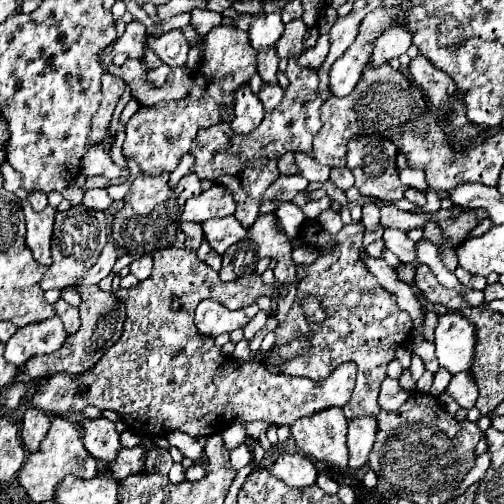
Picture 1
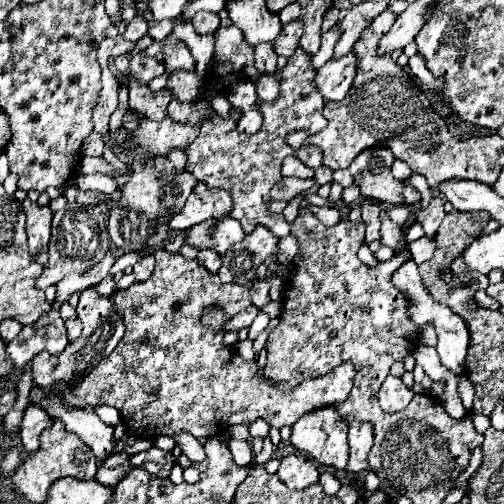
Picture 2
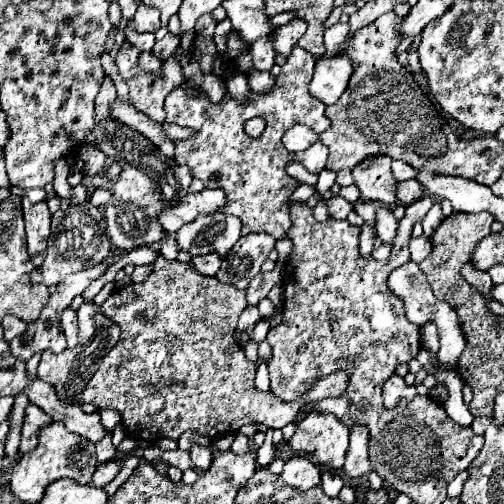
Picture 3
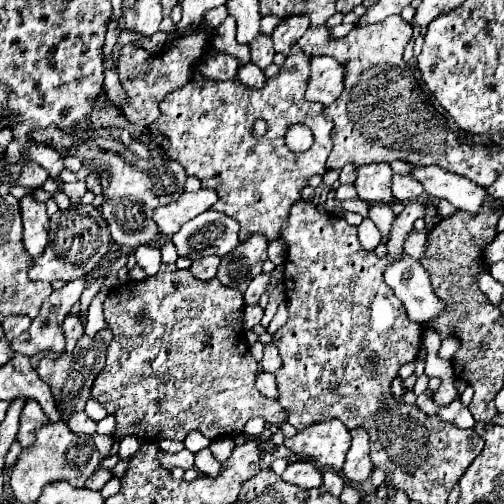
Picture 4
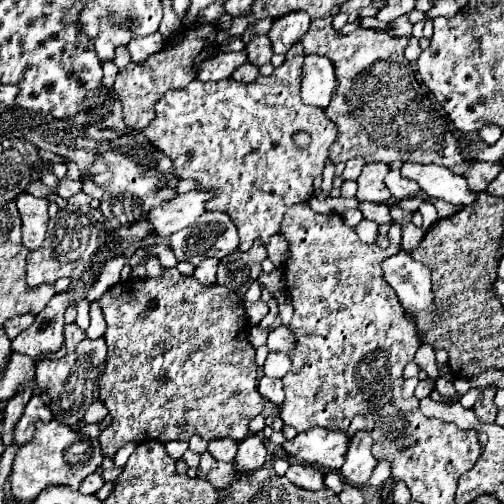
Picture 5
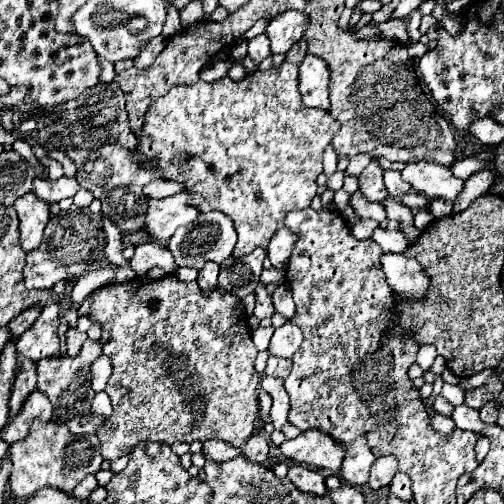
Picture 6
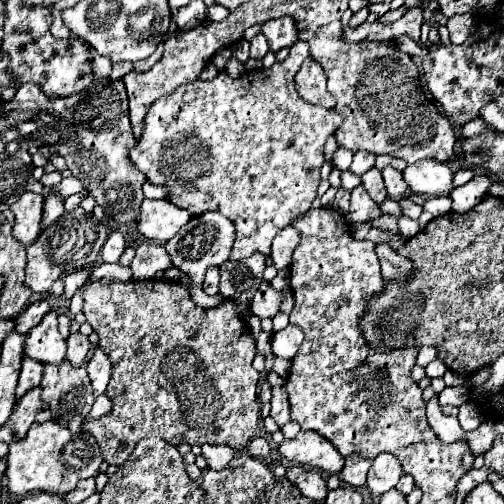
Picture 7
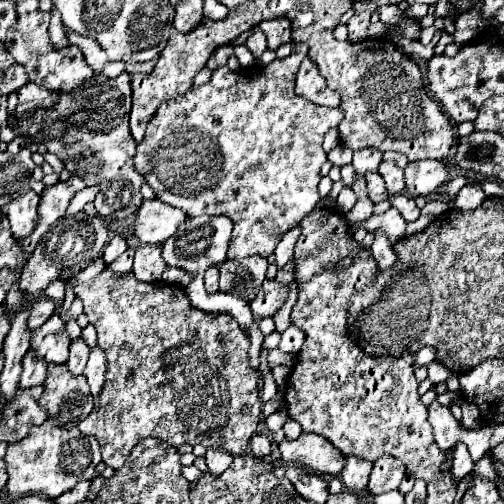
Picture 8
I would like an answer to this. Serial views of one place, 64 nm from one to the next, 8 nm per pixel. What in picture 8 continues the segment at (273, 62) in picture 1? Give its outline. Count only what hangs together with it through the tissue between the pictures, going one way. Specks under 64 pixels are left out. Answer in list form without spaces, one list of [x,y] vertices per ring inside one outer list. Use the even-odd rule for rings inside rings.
[[[258,26],[252,28],[252,32],[250,32],[248,40],[246,40],[246,48],[254,54],[254,58],[260,58],[262,52],[266,50],[266,36],[264,36],[264,32],[260,32]]]

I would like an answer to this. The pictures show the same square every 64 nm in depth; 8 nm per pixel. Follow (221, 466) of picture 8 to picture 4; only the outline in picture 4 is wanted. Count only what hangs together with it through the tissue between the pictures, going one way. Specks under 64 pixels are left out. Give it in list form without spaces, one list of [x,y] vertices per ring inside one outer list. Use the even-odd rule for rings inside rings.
[[[218,438],[218,440],[212,440],[212,444],[210,444],[210,452],[214,454],[214,458],[218,460],[218,462],[226,462],[228,458],[230,458],[230,454],[232,454],[232,450],[234,450],[234,438]]]

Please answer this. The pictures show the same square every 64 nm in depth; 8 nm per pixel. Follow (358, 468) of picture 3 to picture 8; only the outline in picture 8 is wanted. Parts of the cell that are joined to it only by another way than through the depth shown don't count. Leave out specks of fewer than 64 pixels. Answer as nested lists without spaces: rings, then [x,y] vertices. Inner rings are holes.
[[[350,456],[350,458],[346,458],[346,466],[344,466],[340,478],[348,490],[360,494],[368,486],[370,472],[372,472],[372,462],[362,460],[358,456]]]

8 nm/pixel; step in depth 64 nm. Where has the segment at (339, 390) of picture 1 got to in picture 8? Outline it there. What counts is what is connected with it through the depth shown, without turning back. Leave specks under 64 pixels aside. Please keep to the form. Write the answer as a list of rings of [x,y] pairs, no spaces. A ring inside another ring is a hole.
[[[104,270],[98,276],[94,276],[90,282],[82,282],[82,284],[76,282],[76,284],[72,284],[72,290],[74,290],[74,296],[84,302],[84,314],[90,318],[90,324],[96,328],[96,332],[98,332],[98,346],[106,354],[106,368],[108,370],[106,370],[106,382],[102,386],[100,398],[98,398],[98,402],[96,402],[96,406],[94,406],[91,413],[78,424],[78,430],[82,430],[84,434],[92,434],[98,440],[102,460],[106,462],[106,466],[110,466],[114,470],[120,468],[124,464],[124,460],[128,458],[130,450],[140,440],[144,440],[148,436],[166,440],[170,446],[180,446],[180,444],[196,446],[196,444],[204,444],[206,448],[224,450],[224,452],[228,452],[232,456],[246,454],[246,448],[250,444],[250,438],[256,434],[256,428],[258,428],[258,422],[260,422],[260,414],[262,414],[262,404],[264,402],[262,402],[260,392],[258,392],[260,374],[256,370],[252,370],[250,368],[250,362],[248,362],[250,340],[244,334],[244,330],[236,324],[236,320],[232,320],[232,316],[228,316],[228,314],[212,316],[212,314],[206,314],[206,312],[198,312],[196,308],[192,308],[192,304],[188,304],[188,296],[186,296],[184,288],[172,286],[172,284],[166,284],[166,282],[146,284],[146,282],[136,280],[132,272],[128,272],[128,274],[114,274],[112,270]]]

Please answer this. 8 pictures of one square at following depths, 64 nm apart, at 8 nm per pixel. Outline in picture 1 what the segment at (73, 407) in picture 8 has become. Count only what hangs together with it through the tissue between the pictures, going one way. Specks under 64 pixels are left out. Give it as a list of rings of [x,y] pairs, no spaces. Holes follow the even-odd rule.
[[[80,286],[80,318],[82,318],[82,326],[74,336],[68,336],[64,342],[64,348],[60,348],[60,352],[54,354],[44,354],[44,356],[34,356],[32,360],[28,360],[28,364],[24,366],[24,374],[30,376],[30,380],[38,382],[44,378],[50,378],[54,374],[70,374],[70,376],[78,376],[86,370],[90,370],[100,358],[102,354],[114,346],[118,342],[118,338],[122,336],[124,330],[124,320],[126,320],[126,312],[124,312],[124,304],[116,300],[116,296],[112,292],[104,292],[98,286]]]

